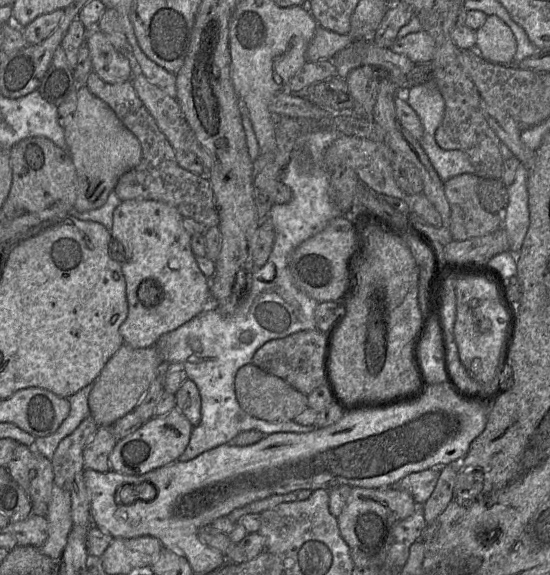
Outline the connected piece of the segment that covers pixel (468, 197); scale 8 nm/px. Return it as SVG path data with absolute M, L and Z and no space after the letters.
M465 173L444 182L450 206L449 229L454 240L484 236L502 228L498 214L486 211L479 201L479 179L474 173Z

